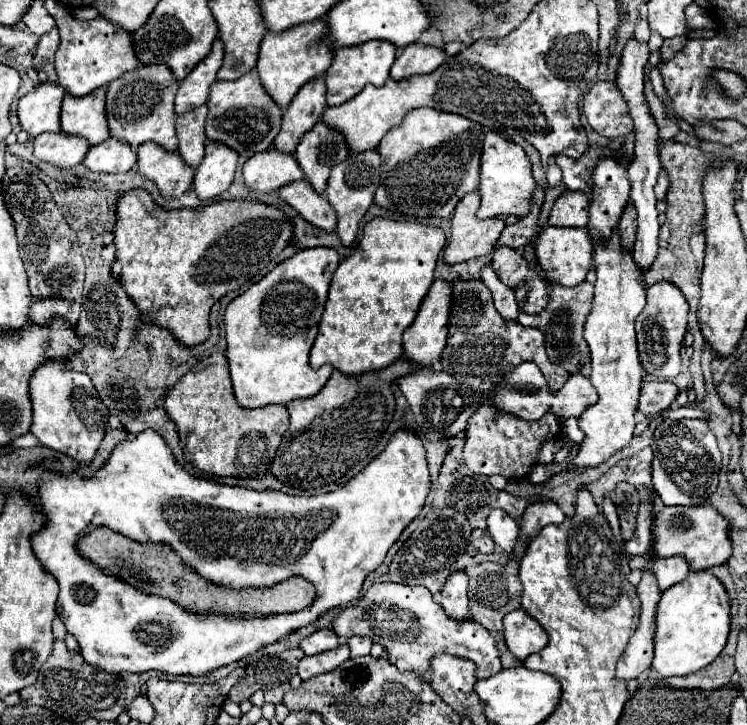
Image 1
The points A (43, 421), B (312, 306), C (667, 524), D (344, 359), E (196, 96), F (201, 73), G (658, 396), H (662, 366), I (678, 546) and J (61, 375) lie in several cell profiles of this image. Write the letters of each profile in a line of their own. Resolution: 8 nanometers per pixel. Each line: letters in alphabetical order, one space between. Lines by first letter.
A J
B
C I
D
E F
G
H

